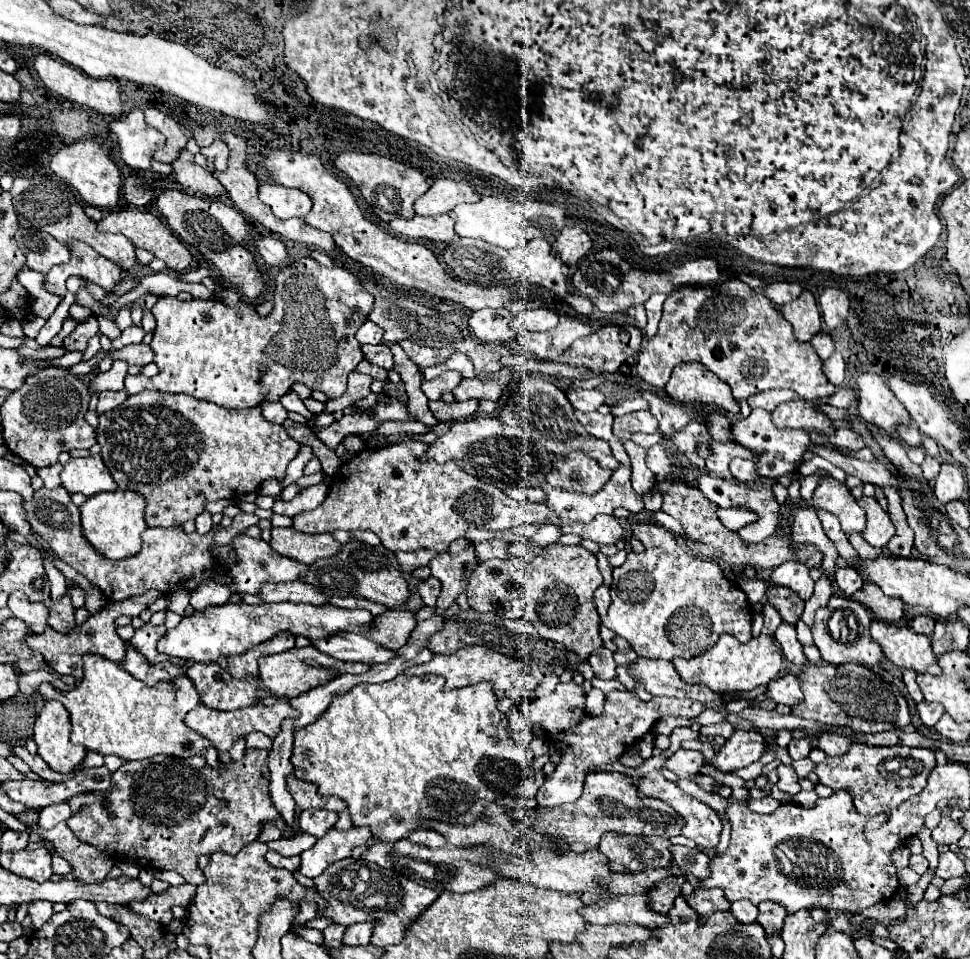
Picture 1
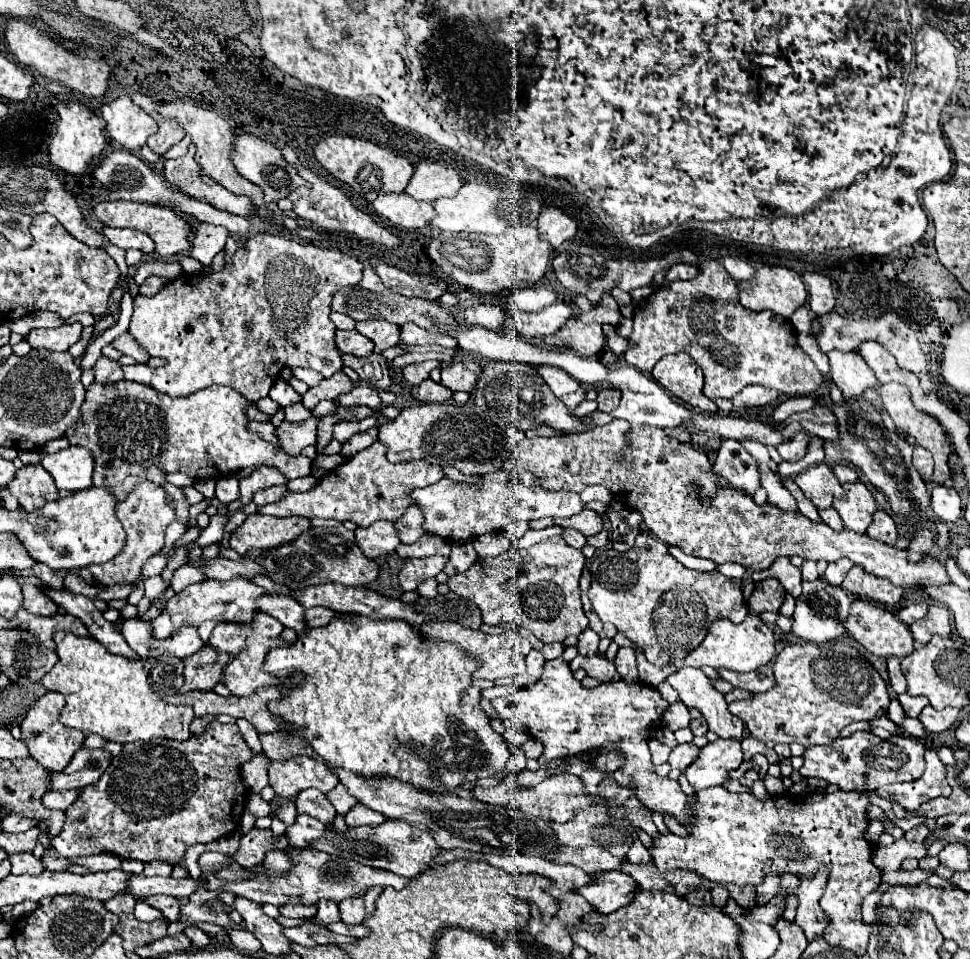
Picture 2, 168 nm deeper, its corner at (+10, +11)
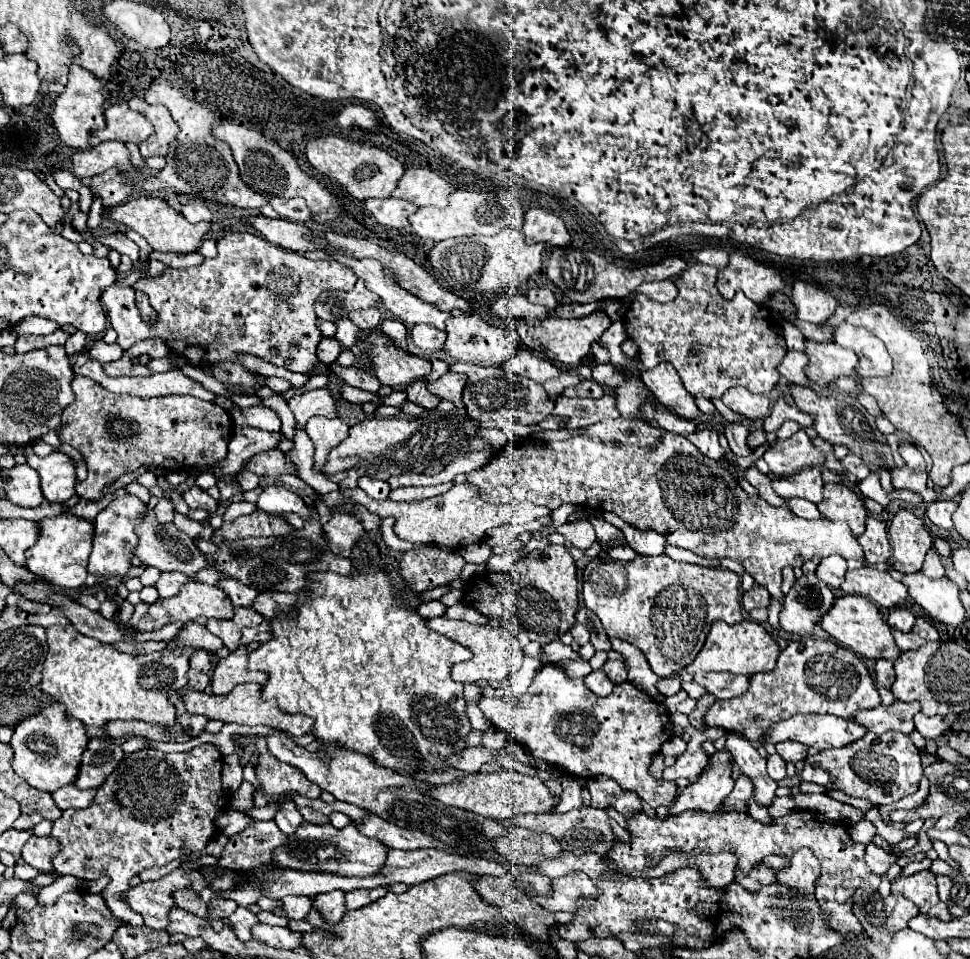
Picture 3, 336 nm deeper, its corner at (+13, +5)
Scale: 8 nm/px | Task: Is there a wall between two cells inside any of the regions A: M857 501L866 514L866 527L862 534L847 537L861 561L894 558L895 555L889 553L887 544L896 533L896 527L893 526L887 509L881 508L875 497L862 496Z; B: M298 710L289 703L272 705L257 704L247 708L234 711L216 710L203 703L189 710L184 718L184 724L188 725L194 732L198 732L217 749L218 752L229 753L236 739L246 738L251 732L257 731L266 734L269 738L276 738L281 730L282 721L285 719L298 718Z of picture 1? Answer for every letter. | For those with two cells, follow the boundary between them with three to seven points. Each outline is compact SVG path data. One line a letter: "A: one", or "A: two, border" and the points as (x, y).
A: two, border (861, 534), (871, 545), (886, 547)
B: one

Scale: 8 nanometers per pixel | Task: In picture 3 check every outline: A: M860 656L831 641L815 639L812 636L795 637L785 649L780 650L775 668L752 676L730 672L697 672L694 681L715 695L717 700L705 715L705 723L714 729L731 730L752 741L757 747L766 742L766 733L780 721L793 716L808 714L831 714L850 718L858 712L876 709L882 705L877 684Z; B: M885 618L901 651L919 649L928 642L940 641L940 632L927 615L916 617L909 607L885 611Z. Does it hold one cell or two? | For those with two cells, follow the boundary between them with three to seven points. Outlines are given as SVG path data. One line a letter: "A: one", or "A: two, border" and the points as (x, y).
A: two, border (750, 676), (749, 686), (742, 694), (717, 700)
B: two, border (916, 617), (914, 624), (907, 631), (892, 630)

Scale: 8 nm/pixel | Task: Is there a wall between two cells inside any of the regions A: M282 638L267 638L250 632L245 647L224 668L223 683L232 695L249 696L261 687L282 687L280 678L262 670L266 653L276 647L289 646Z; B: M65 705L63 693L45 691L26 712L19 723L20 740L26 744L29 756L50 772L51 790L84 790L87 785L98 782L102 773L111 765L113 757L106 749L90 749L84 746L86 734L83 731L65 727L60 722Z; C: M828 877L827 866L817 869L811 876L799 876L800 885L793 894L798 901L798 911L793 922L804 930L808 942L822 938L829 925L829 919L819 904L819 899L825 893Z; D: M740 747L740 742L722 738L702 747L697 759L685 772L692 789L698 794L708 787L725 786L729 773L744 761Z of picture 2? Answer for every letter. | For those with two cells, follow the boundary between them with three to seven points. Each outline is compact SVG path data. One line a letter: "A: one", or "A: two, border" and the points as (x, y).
A: one
B: two, border (83, 746), (71, 757), (60, 772), (50, 773)
C: one
D: one

